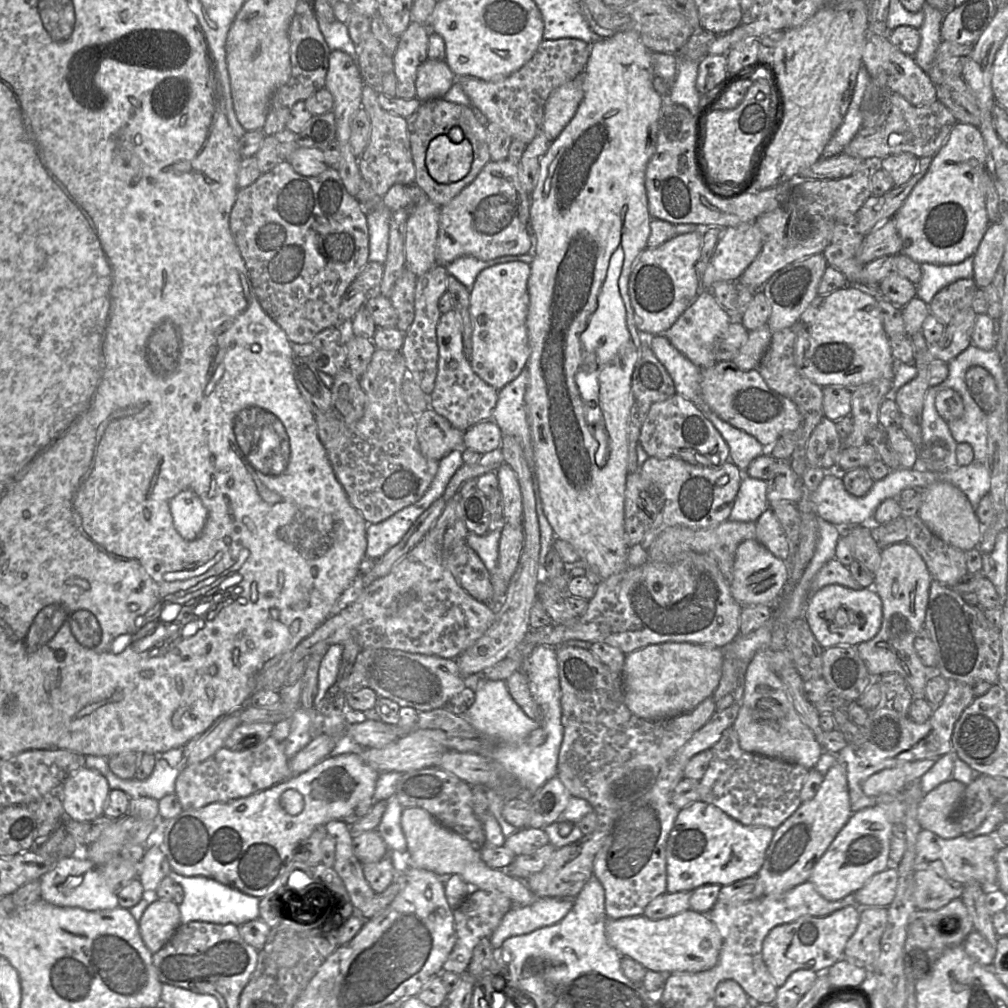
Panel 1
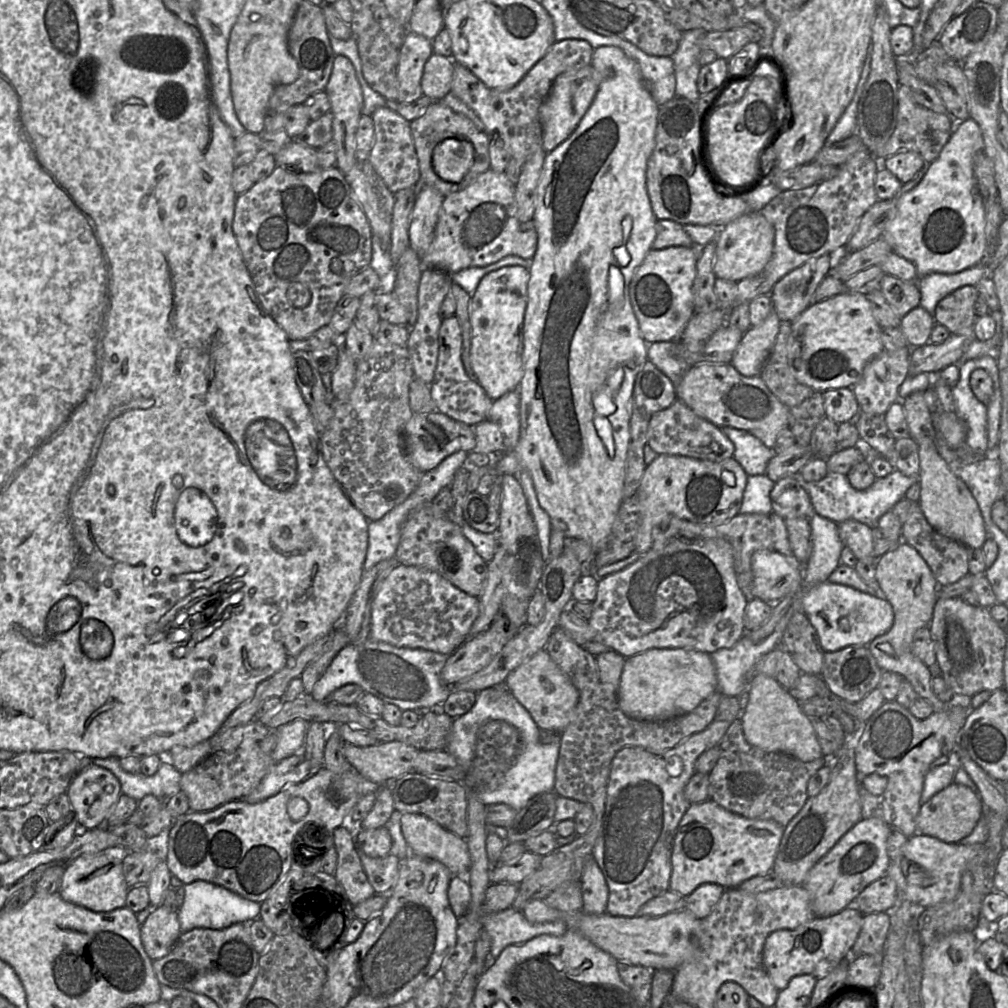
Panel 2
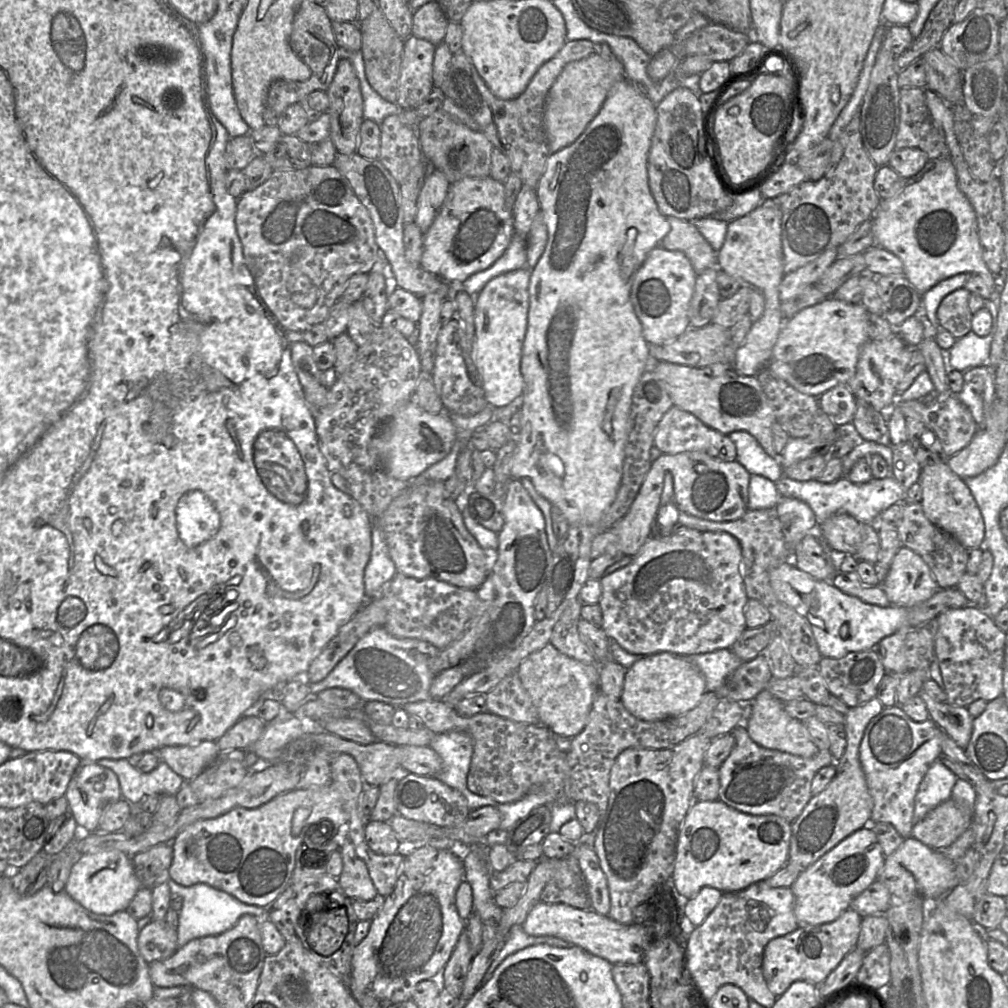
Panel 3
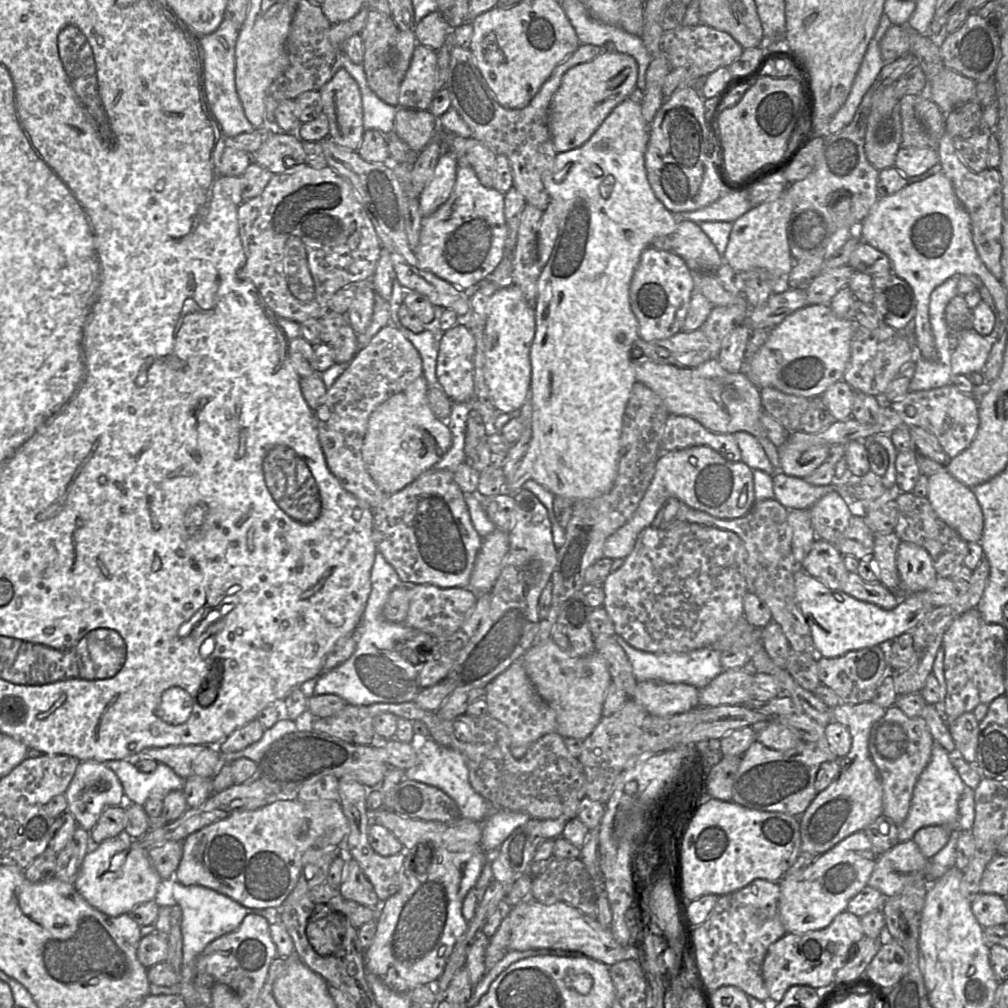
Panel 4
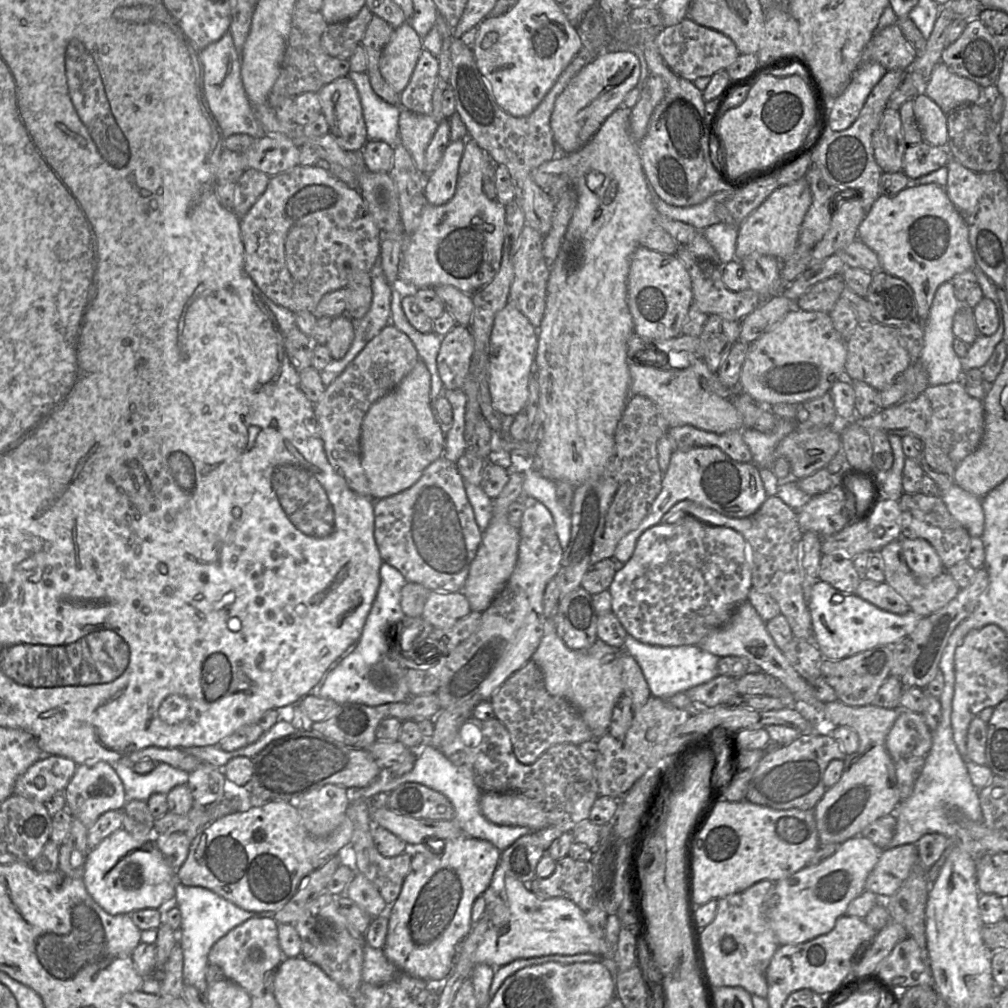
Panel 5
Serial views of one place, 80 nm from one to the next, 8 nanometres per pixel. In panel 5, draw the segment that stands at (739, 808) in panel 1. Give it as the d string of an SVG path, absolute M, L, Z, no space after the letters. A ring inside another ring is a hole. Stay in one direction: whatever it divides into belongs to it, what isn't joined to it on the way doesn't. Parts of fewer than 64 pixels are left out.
M821 733L802 735L787 746L776 746L770 743L764 750L765 754L757 764L748 782L745 801L775 810L788 810L793 808L813 810L827 790L823 783L823 775L829 762L834 759L844 760L847 756L830 734Z

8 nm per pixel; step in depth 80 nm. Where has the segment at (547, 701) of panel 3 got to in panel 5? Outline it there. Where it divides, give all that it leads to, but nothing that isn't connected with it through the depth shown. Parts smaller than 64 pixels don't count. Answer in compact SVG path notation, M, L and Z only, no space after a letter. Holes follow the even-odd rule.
M554 630L544 634L531 660L541 669L548 693L574 705L596 739L608 732L613 708L623 696L621 649L597 639L587 649L571 650Z

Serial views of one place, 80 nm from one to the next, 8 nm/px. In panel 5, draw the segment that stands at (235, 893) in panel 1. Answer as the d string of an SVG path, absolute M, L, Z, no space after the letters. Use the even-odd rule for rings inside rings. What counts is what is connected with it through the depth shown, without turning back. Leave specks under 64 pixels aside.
M181 883L176 884L175 900L181 912L179 945L183 953L184 984L194 986L202 993L206 993L207 991L205 974L209 965L208 954L212 946L230 930L242 924L247 919L252 917L273 917L274 914L273 912L243 910L207 888L186 886Z

